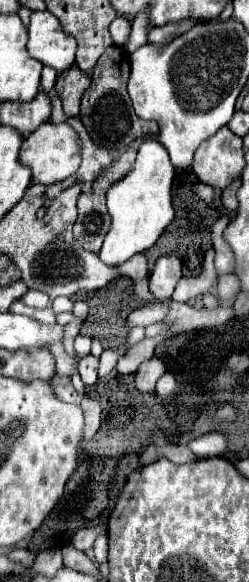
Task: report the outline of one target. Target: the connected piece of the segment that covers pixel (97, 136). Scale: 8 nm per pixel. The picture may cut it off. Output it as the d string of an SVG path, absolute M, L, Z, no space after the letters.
M110 46L96 62L94 72L92 72L92 84L82 96L82 108L80 108L82 124L86 126L94 144L104 146L106 150L124 150L138 136L156 136L158 134L156 122L144 122L142 118L138 118L134 114L130 96L126 92L128 74L130 74L130 60L128 60L126 52L122 48Z

